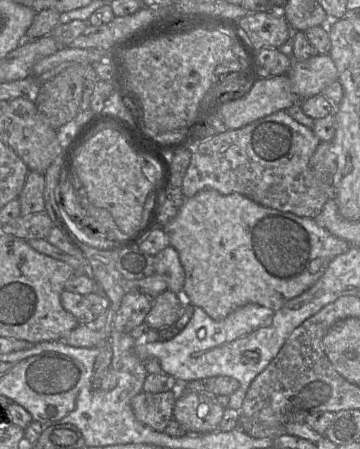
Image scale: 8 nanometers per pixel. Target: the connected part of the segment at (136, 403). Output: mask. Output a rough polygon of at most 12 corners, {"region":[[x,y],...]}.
{"region":[[178,389],[141,391],[131,399],[136,419],[164,432],[173,419]]}

